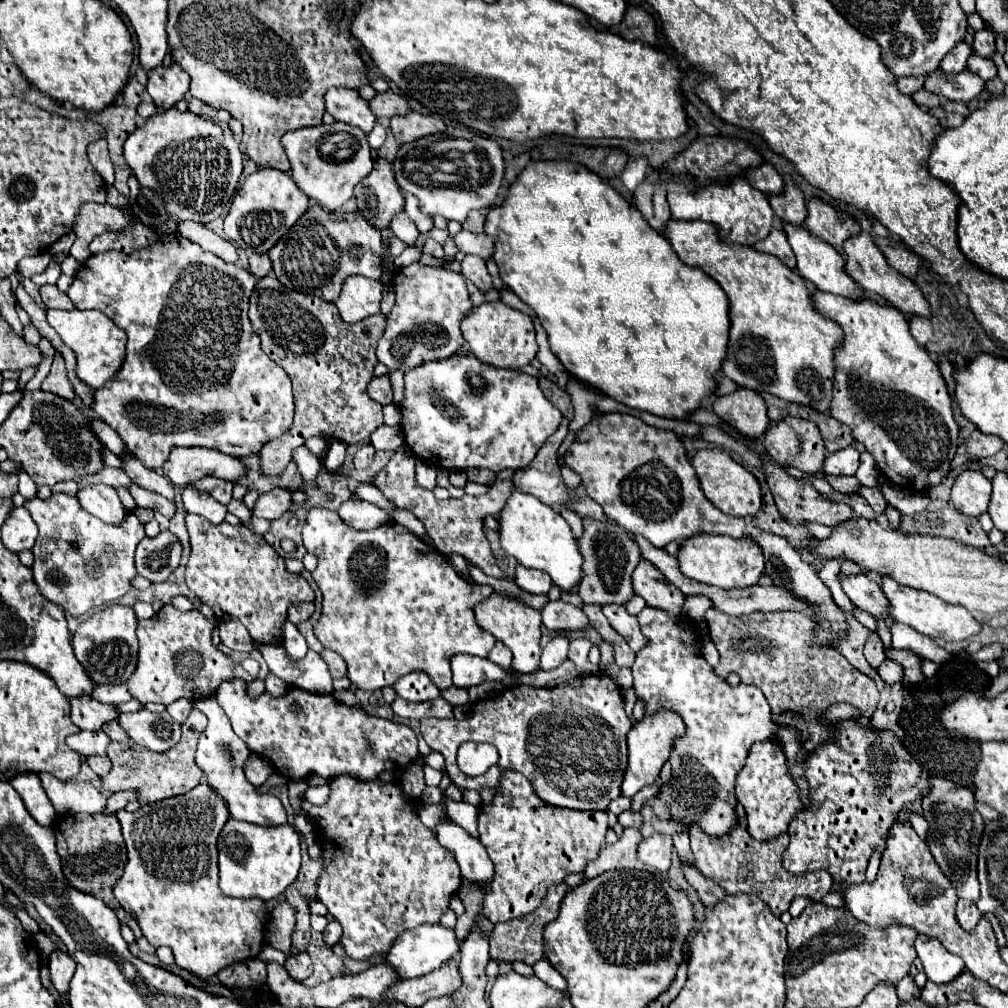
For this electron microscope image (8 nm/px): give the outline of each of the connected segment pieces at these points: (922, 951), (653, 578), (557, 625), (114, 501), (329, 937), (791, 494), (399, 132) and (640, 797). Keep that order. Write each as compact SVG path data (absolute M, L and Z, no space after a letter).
M918 935L914 947L924 965L924 973L934 983L948 983L964 969L964 961L958 955L946 951L942 943L934 937Z
M640 559L634 569L632 587L634 593L646 601L646 605L660 607L674 617L682 613L686 601L682 591L678 591L672 583L666 583L666 577L652 563L646 563L646 559Z
M562 599L550 601L544 607L542 623L548 629L558 631L558 633L564 633L564 631L584 631L586 627L592 627L588 615L582 609L578 609L578 607L570 605L570 603L564 603Z
M102 483L78 489L78 501L88 513L106 523L120 523L126 515L116 491Z
M336 919L328 921L328 925L326 925L326 929L324 929L324 941L332 947L334 943L340 941L340 935L342 935L342 927L340 927L340 923L338 923Z
M732 429L732 437L736 437L736 441L738 441L740 445L744 445L746 449L750 449L750 451L760 459L762 471L764 471L766 481L768 481L768 485L770 485L770 489L772 489L776 507L778 507L778 511L780 511L780 515L782 515L782 519L784 519L786 523L790 523L790 525L794 525L794 527L800 527L800 525L806 525L806 523L820 523L820 525L836 527L838 523L844 523L846 519L852 517L852 511L850 511L848 505L828 501L828 499L826 499L824 495L820 495L820 493L816 491L816 487L810 485L808 481L804 481L804 479L798 481L798 479L794 479L792 475L788 475L786 465L778 463L776 459L770 459L768 453L760 453L760 451L756 449L756 439L752 439L752 437L748 437L748 435L742 435L742 433L736 431L736 429Z
M410 111L402 117L392 117L390 119L390 131L392 131L392 135L396 137L396 141L400 145L416 141L416 139L426 137L426 135L442 133L444 129L446 129L446 125L440 117L420 115L416 111Z
M656 781L652 787L644 787L644 789L640 789L640 791L632 797L632 807L630 807L630 811L634 811L634 813L640 811L642 805L644 805L646 801L650 801L652 797L656 797L658 789L660 789L660 781Z

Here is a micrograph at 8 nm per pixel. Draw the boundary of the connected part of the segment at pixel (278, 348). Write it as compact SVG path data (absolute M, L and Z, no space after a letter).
M266 275L250 295L248 317L254 333L262 341L264 353L292 379L296 403L290 431L260 451L262 475L282 475L290 463L290 451L314 435L328 435L346 445L366 443L372 431L382 425L382 405L368 397L366 387L378 363L376 347L386 329L386 315L376 313L350 325L340 317L334 303L316 295L290 291L274 275Z

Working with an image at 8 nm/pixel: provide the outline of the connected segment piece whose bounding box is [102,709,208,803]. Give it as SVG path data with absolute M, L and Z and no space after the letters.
M194 709L188 719L182 723L182 739L176 747L164 751L164 753L152 753L146 747L138 747L136 743L124 741L124 743L110 743L108 747L108 757L112 761L112 769L108 775L102 777L102 789L106 793L114 791L126 791L126 789L138 789L140 791L140 801L154 803L162 801L174 795L182 795L196 787L202 781L202 771L194 763L194 753L196 753L196 743L200 733L206 729L206 715L202 715L198 709Z

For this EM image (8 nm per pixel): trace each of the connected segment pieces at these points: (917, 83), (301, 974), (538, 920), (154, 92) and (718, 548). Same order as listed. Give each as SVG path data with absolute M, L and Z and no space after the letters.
M916 75L916 77L902 77L902 79L898 79L898 89L904 93L904 95L912 95L914 91L918 91L918 89L922 89L922 85L924 85L924 75Z
M298 953L286 961L286 969L294 979L304 981L306 977L312 975L312 961L306 953Z
M558 883L554 887L548 889L548 895L546 895L546 901L536 909L532 911L530 915L524 915L524 917L518 917L518 919L512 919L512 921L506 921L506 923L498 923L492 931L492 937L490 937L490 945L492 945L492 959L498 959L498 961L522 961L526 965L534 965L538 959L544 957L544 945L542 945L542 931L544 927L558 915L558 909L560 909L560 903L562 899L566 897L566 893L570 891L570 887L566 883Z
M178 65L156 67L148 73L146 91L150 93L154 105L162 111L174 107L180 99L184 99L188 87L190 87L190 77Z
M698 533L682 541L678 551L678 561L680 561L680 571L686 577L696 579L700 583L716 585L720 589L756 585L758 577L764 571L762 549L752 539L732 539L726 535L710 535L710 533Z

